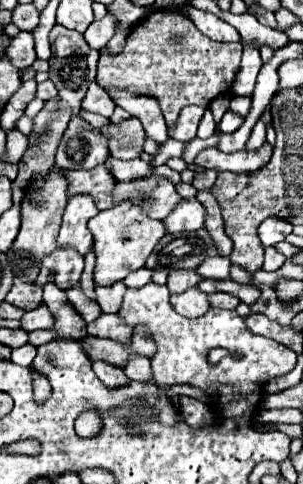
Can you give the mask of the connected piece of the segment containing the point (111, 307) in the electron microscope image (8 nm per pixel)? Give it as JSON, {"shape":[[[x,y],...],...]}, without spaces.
{"shape":[[[116,282],[108,288],[100,288],[96,286],[96,296],[98,296],[98,304],[104,312],[118,312],[122,306],[122,298],[126,294],[126,286],[124,282]]]}

